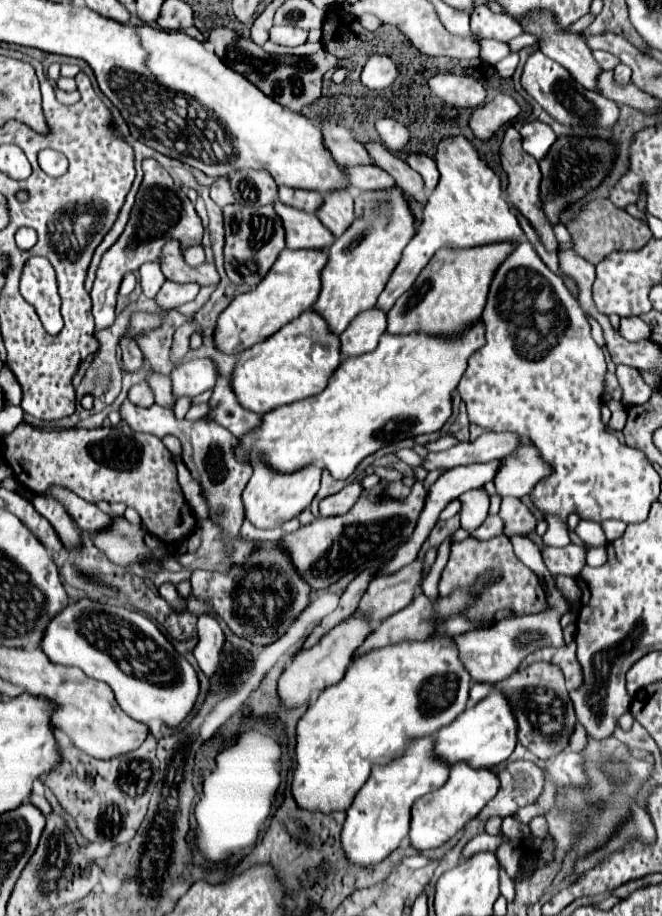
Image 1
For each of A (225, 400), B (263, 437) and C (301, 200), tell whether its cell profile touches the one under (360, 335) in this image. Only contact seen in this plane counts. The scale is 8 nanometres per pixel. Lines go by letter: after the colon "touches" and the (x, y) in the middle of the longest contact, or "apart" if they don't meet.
A: apart
B: touches (365, 352)
C: apart

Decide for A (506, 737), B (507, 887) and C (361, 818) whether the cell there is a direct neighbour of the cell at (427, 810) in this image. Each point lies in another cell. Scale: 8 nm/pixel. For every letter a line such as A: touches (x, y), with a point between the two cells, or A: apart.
A: touches (469, 766)
B: apart
C: touches (422, 796)

